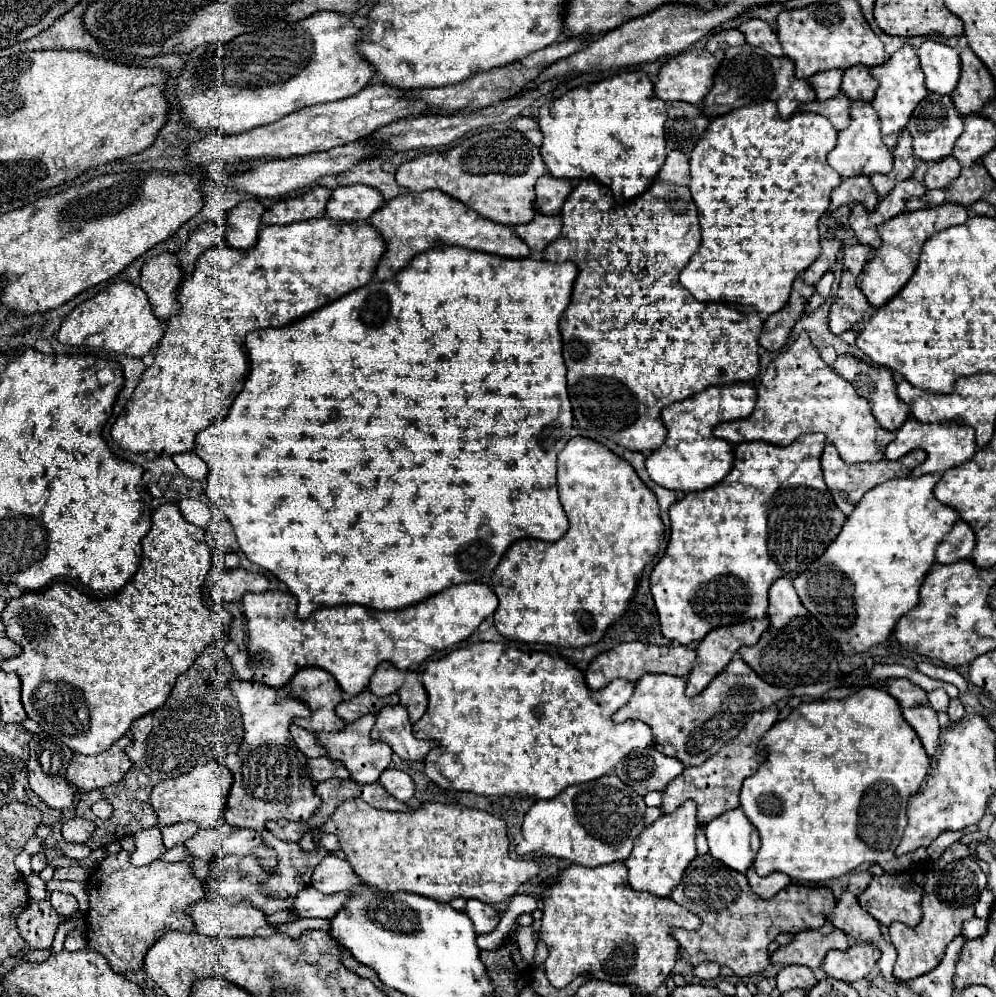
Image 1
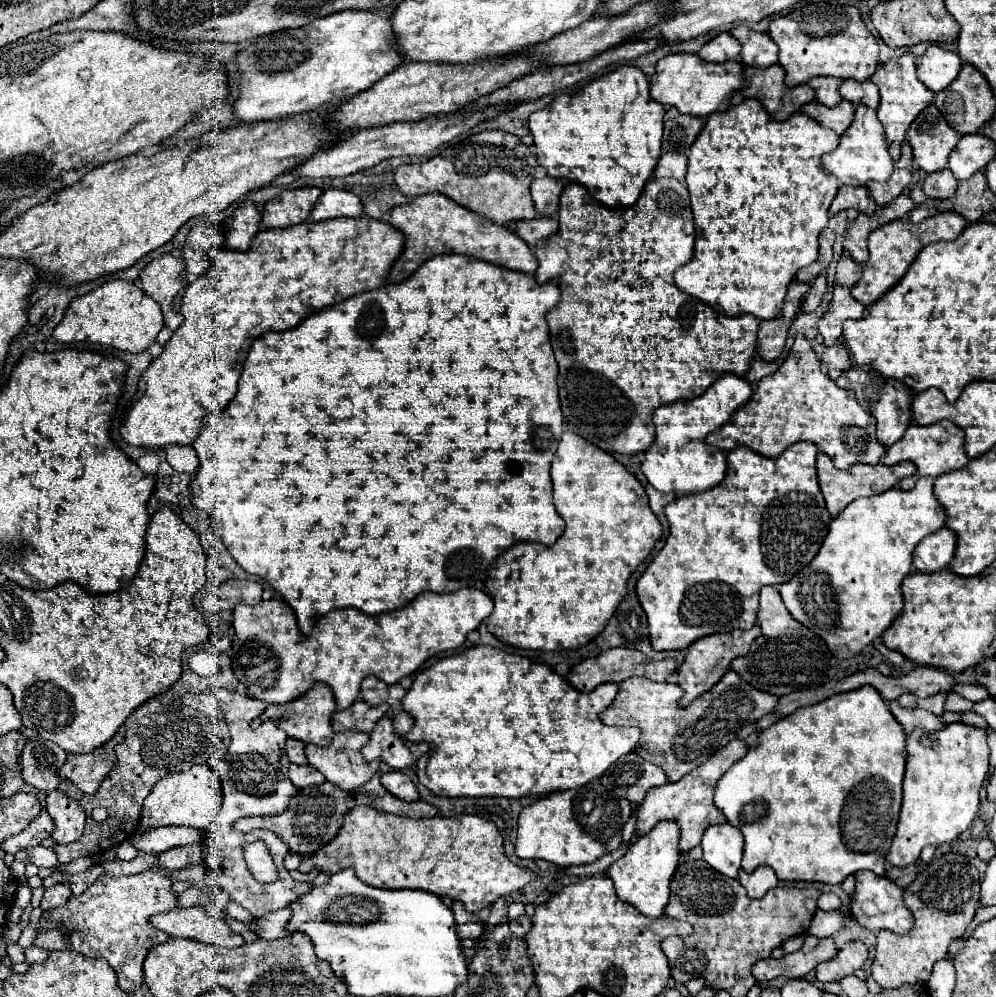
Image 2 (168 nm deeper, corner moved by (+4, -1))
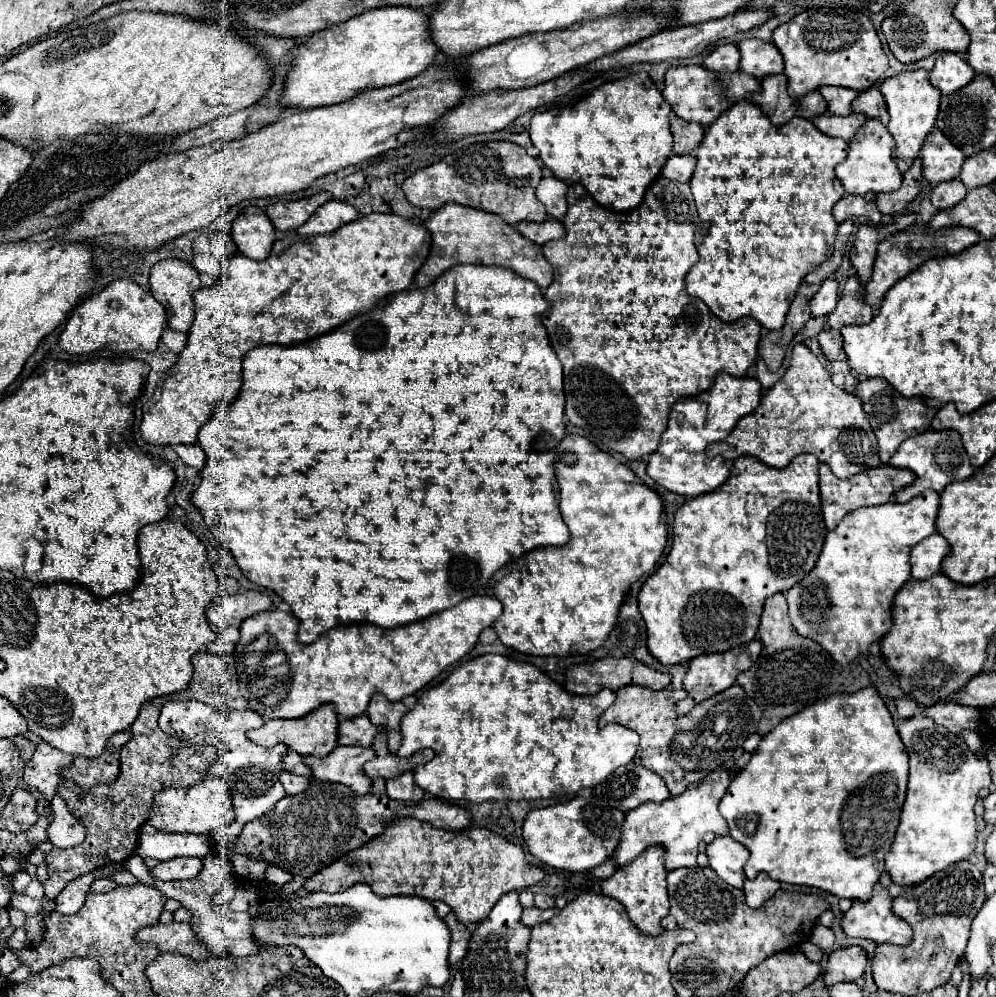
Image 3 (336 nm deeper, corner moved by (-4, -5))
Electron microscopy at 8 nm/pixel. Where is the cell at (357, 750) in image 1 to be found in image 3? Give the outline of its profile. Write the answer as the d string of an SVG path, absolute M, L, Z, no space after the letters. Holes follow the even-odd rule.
M335 747L327 757L305 757L303 763L311 767L317 781L343 783L357 795L367 795L371 789L371 779L365 775L363 765L373 757L375 751L369 747Z

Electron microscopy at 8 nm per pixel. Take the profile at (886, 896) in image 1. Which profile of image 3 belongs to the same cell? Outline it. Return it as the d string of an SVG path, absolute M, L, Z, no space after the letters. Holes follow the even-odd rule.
M879 883L875 885L873 897L867 903L853 903L851 909L843 915L841 927L849 937L863 937L877 945L893 943L907 945L911 943L911 927L891 913L889 891Z

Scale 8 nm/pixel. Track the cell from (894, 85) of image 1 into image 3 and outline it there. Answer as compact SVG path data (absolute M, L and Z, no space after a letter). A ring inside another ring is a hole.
M923 69L909 71L909 73L899 73L897 77L885 79L879 89L885 97L889 117L891 117L887 129L889 129L889 133L893 135L893 139L897 143L897 149L895 149L897 167L899 167L901 173L905 173L911 167L911 163L919 157L927 135L933 131L933 125L935 125L935 119L937 119L937 113L939 113L941 91L935 89L929 83L927 71L923 71Z

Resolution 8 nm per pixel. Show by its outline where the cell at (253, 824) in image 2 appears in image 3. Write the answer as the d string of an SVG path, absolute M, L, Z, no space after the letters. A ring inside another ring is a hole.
M373 779L367 797L355 795L341 783L313 781L305 791L279 799L277 807L267 811L267 815L245 823L241 835L235 839L233 851L239 855L253 855L257 859L261 857L269 865L277 865L291 875L307 879L341 855L361 847L361 843L381 835L385 825L393 819L405 817L415 817L447 831L463 831L471 825L471 815L465 809L435 797L423 799L421 803L399 803L389 799L383 779Z

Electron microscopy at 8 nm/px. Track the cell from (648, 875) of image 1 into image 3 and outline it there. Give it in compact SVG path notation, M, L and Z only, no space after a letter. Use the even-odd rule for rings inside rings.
M651 847L637 855L635 861L617 869L611 877L601 883L601 893L607 897L615 897L615 901L623 903L631 923L645 935L659 935L661 919L669 915L669 901L667 901L667 869L665 869L665 851L661 847Z

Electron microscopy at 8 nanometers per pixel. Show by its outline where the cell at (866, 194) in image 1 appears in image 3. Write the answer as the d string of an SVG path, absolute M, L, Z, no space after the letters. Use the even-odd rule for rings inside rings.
M845 195L833 207L833 215L837 223L843 223L849 217L867 217L871 223L881 223L881 213L875 207L875 195Z

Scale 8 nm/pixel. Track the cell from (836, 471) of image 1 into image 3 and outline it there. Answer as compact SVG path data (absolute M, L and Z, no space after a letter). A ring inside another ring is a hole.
M821 463L819 465L819 493L821 493L821 509L823 509L823 521L827 525L827 529L835 529L837 523L851 511L859 509L859 507L873 507L873 505L883 505L887 501L893 499L895 491L901 487L907 487L915 481L915 473L909 469L897 469L891 465L881 465L875 469L867 469L863 473L853 475L851 479L837 479L831 469Z

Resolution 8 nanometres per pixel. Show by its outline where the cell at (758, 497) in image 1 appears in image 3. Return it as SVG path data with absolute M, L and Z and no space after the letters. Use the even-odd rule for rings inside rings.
M809 453L797 455L791 461L791 465L785 467L785 469L773 469L765 463L759 463L759 459L755 459L755 457L739 457L733 463L731 477L717 491L695 497L695 499L683 503L677 509L675 523L673 523L671 551L669 551L665 563L657 569L657 573L647 577L647 581L643 583L643 587L639 591L639 611L641 611L641 615L645 619L645 625L647 625L647 649L661 665L681 665L681 663L687 663L687 661L695 659L697 655L723 653L723 651L729 651L733 647L739 647L739 645L745 645L745 643L753 641L755 635L757 635L759 617L761 617L765 599L775 595L775 593L789 591L795 583L799 583L815 567L815 561L821 553L821 547L823 547L823 541L825 541L825 535L827 535L827 527L825 527L825 523L821 519L821 513L819 513L819 475L817 475L817 467L819 467L819 459L815 455L809 455Z

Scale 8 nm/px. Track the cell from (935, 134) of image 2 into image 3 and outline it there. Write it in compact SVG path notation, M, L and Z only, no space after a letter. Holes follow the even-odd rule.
M935 127L921 149L921 161L923 177L929 183L937 185L959 177L961 165L965 163L965 155L955 145L951 145L951 141Z

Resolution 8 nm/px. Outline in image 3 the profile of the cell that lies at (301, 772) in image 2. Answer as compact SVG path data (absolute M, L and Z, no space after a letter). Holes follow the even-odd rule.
M283 771L283 773L281 773L281 785L283 785L283 789L285 789L287 795L295 795L295 793L303 791L303 789L309 785L309 779L307 779L307 777L291 775L289 771Z

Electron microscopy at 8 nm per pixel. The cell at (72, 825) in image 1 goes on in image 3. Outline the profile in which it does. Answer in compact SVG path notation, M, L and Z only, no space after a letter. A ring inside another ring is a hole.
M55 795L51 799L51 807L53 807L55 819L47 827L47 839L55 847L75 847L75 845L83 843L85 827L71 815L65 801L59 795Z

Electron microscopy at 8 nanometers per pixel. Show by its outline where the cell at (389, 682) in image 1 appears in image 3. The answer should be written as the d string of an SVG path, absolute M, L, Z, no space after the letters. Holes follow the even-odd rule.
M381 693L373 695L367 707L367 717L371 719L371 723L375 725L383 725L387 729L387 737L389 737L389 751L395 755L401 743L401 735L399 735L399 723L401 717L407 713L407 707L403 703L389 703Z

